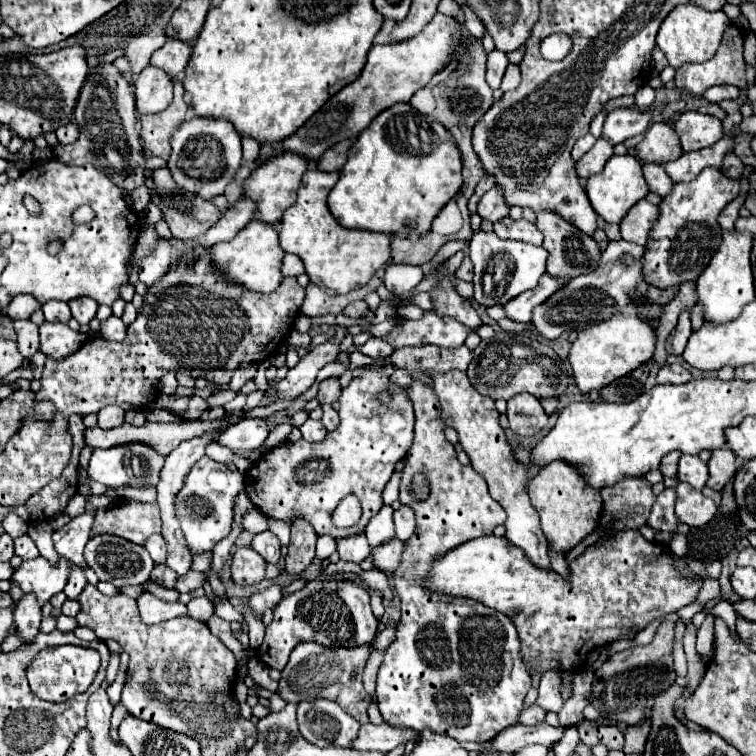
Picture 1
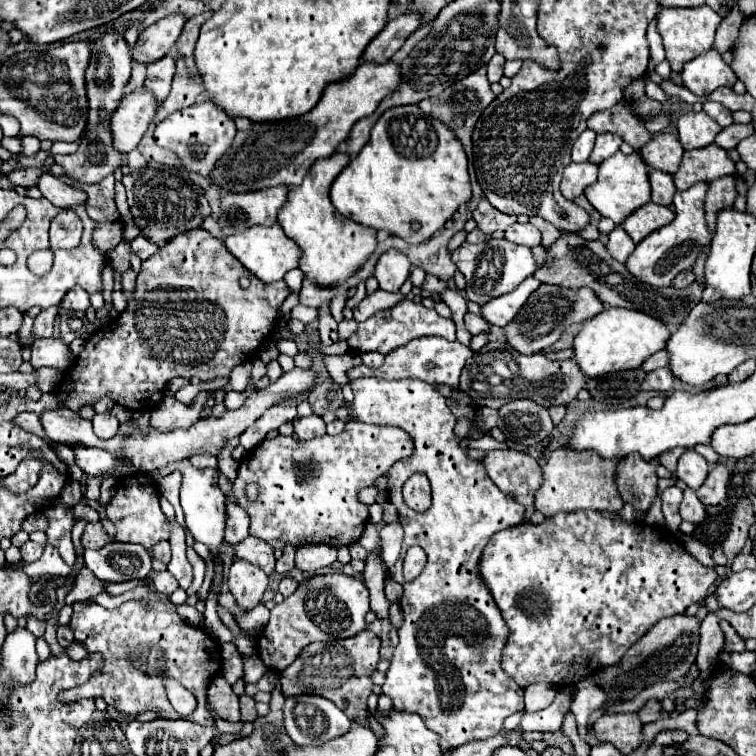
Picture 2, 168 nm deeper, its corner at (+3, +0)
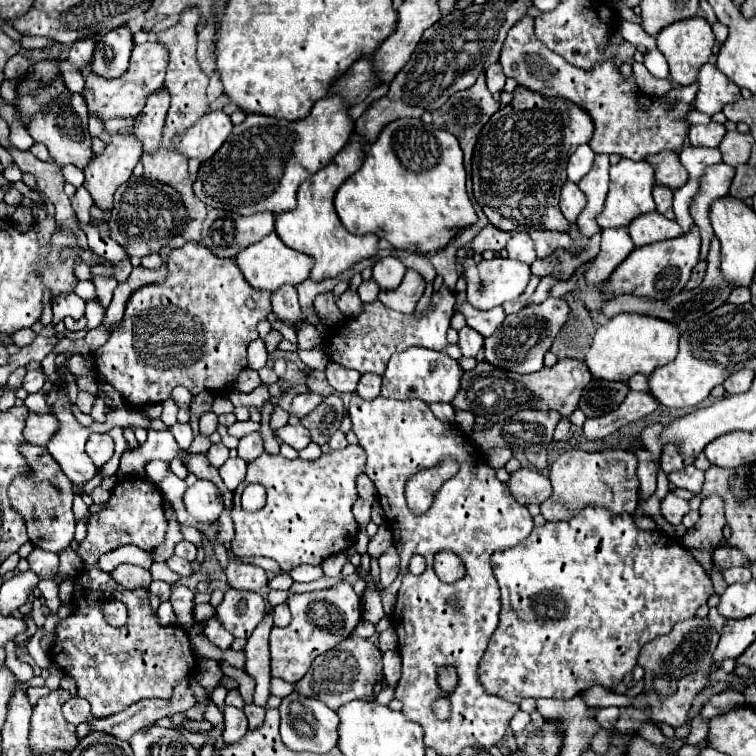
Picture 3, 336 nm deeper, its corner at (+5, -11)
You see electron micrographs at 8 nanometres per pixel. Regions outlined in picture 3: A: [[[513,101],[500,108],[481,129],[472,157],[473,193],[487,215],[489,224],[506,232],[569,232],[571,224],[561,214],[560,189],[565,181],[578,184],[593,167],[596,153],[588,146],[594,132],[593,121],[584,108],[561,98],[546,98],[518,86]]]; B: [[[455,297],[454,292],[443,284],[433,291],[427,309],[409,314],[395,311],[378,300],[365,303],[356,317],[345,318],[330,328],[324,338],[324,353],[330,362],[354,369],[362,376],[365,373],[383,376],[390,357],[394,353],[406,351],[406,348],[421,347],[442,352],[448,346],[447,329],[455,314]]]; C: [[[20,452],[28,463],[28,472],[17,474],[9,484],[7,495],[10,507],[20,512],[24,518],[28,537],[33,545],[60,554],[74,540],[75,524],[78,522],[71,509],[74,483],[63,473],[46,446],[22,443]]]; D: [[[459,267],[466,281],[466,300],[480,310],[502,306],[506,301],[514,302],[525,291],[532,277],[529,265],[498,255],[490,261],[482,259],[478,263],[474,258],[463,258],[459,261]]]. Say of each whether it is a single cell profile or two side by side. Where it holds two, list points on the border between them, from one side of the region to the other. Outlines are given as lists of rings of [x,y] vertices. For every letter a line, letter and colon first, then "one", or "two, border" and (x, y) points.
A: two, border (587, 144), (581, 144), (568, 157), (565, 165), (565, 173), (568, 179)
B: one
C: one
D: one

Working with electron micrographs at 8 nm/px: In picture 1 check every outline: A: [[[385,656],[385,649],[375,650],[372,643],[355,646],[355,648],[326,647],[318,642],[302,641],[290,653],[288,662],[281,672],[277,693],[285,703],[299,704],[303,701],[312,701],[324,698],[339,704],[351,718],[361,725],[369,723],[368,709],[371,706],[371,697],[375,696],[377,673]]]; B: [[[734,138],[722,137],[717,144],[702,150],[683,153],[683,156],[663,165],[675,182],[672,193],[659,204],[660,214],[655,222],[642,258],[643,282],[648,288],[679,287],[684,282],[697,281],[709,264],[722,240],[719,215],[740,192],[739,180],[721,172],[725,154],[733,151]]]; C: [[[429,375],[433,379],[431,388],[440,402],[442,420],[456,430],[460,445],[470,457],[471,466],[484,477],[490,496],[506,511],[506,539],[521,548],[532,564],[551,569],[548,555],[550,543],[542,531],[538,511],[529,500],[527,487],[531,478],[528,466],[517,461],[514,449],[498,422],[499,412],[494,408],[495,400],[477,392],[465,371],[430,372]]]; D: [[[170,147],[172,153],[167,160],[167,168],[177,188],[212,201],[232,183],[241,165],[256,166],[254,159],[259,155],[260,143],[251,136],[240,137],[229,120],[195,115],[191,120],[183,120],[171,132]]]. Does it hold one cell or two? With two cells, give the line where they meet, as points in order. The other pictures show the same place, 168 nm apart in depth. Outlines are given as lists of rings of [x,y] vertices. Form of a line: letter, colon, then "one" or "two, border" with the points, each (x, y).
A: two, border (373, 649), (362, 670), (363, 688), (370, 697)
B: two, border (720, 170), (711, 166), (705, 167), (690, 181), (678, 181), (675, 183)
C: one
D: two, border (242, 137), (240, 140), (243, 164)

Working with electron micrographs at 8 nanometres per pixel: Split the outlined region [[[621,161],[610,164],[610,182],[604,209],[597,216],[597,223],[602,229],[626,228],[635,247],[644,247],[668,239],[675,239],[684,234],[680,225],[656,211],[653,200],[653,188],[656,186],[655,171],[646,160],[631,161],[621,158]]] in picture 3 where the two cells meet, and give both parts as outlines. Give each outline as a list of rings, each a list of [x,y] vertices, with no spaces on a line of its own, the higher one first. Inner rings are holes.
[[[626,158],[620,160],[614,165],[610,164],[607,198],[603,212],[597,216],[597,223],[602,229],[626,228],[636,217],[656,210],[656,203],[652,195],[653,188],[656,186],[653,166],[646,160],[631,161],[631,159]]]
[[[656,210],[636,217],[626,229],[635,247],[675,239],[684,234],[676,221],[664,217]]]

